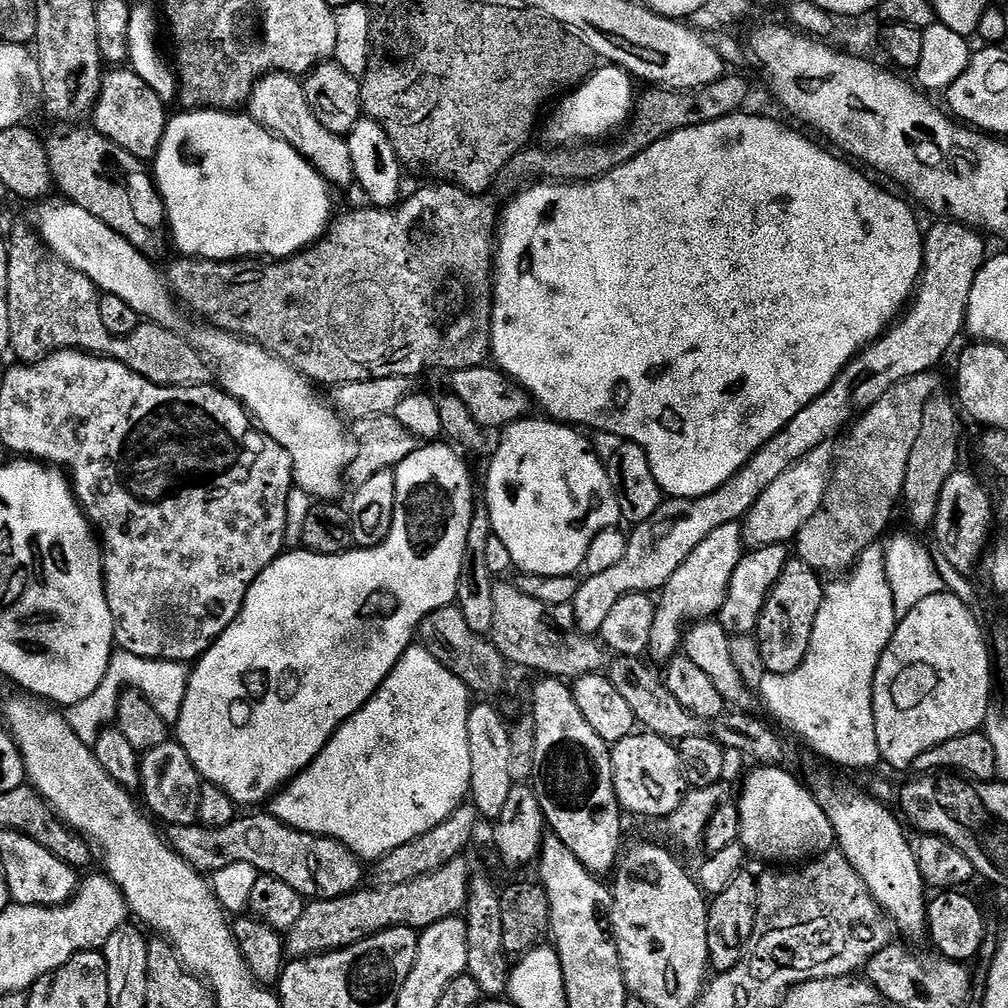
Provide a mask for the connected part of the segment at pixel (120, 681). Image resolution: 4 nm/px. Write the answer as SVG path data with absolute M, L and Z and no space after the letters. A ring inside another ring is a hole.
M119 650L113 651L106 674L102 682L98 682L98 690L90 694L90 698L82 698L82 702L71 705L67 709L68 725L90 746L95 745L100 733L115 721L116 707L119 704L120 693L125 687L136 688L156 708L158 714L169 726L175 725L180 718L182 702L186 698L186 686L190 668L187 663L175 660L147 660L138 654L130 654Z

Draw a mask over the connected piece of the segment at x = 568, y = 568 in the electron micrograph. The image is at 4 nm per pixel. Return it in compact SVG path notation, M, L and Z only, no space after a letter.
M543 418L544 420L532 419L515 420L513 424L507 425L499 433L499 436L501 435L500 445L497 448L495 445L494 451L487 461L487 463L489 462L488 481L484 484L484 492L482 488L482 496L490 510L492 535L500 538L503 545L506 546L506 549L510 550L510 558L512 559L513 565L517 569L520 567L521 569L519 571L521 573L529 576L576 576L584 567L586 550L590 550L590 542L594 542L594 538L602 530L617 527L621 523L620 511L618 510L618 498L614 498L614 486L610 486L610 478L608 477L608 469L605 461L599 460L596 453L593 452L592 441L583 431L577 430L575 427L563 422L557 422L551 418Z

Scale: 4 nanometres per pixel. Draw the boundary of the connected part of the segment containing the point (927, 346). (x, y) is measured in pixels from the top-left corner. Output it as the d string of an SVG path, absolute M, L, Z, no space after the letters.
M947 218L937 219L935 223L936 225L929 232L927 229L923 233L924 269L920 272L920 278L907 311L889 327L880 339L875 340L873 344L867 344L844 367L842 374L838 374L838 378L834 378L832 385L822 394L818 394L818 398L814 398L814 402L810 402L810 406L806 406L806 410L794 414L792 421L781 432L774 434L774 438L770 438L770 442L766 442L766 446L760 448L760 451L752 456L752 461L746 466L742 466L742 470L734 478L730 478L730 482L726 482L721 488L710 494L699 496L693 500L665 499L653 516L646 518L646 522L635 525L628 536L626 555L622 558L622 562L617 562L611 570L606 570L602 574L594 574L580 580L578 594L574 594L571 606L574 610L574 618L582 631L589 634L599 633L602 622L606 622L606 617L610 615L614 602L618 602L618 598L622 598L627 592L659 593L668 585L670 578L674 578L674 570L678 570L678 566L682 566L682 562L686 562L686 558L690 558L690 554L694 554L694 546L698 546L698 542L702 542L702 538L708 537L713 530L718 530L718 526L743 521L754 506L754 502L758 502L758 498L762 498L762 494L766 494L766 490L770 490L773 482L782 478L782 474L786 474L786 470L790 470L790 466L794 466L799 460L806 458L814 450L818 450L818 446L835 441L835 436L844 427L847 429L853 423L852 412L856 412L855 414L867 412L870 406L874 406L874 402L878 402L878 398L882 398L882 394L886 394L886 390L890 390L898 382L902 382L906 378L914 378L923 372L932 372L935 369L935 364L951 350L952 343L959 338L960 332L962 336L965 331L970 290L974 290L974 282L989 255L988 248L984 245L983 238L985 239L985 237L977 229Z

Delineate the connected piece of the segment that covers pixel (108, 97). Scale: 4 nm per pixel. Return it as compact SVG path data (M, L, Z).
M120 66L105 75L100 96L90 113L90 120L93 120L91 123L95 131L108 137L119 151L121 148L140 160L151 161L160 148L170 119L170 112L164 108L167 108L166 102L157 92L150 90L150 86L146 86L146 82L142 82L136 72Z

